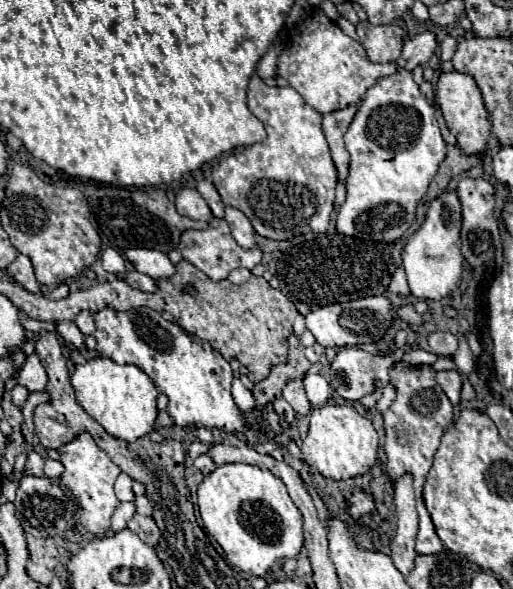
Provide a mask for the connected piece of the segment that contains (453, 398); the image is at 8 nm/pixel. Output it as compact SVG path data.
M452 369L452 371L438 371L436 373L436 381L444 389L444 393L448 395L450 403L458 405L460 403L460 389L462 389L460 373L456 369Z

